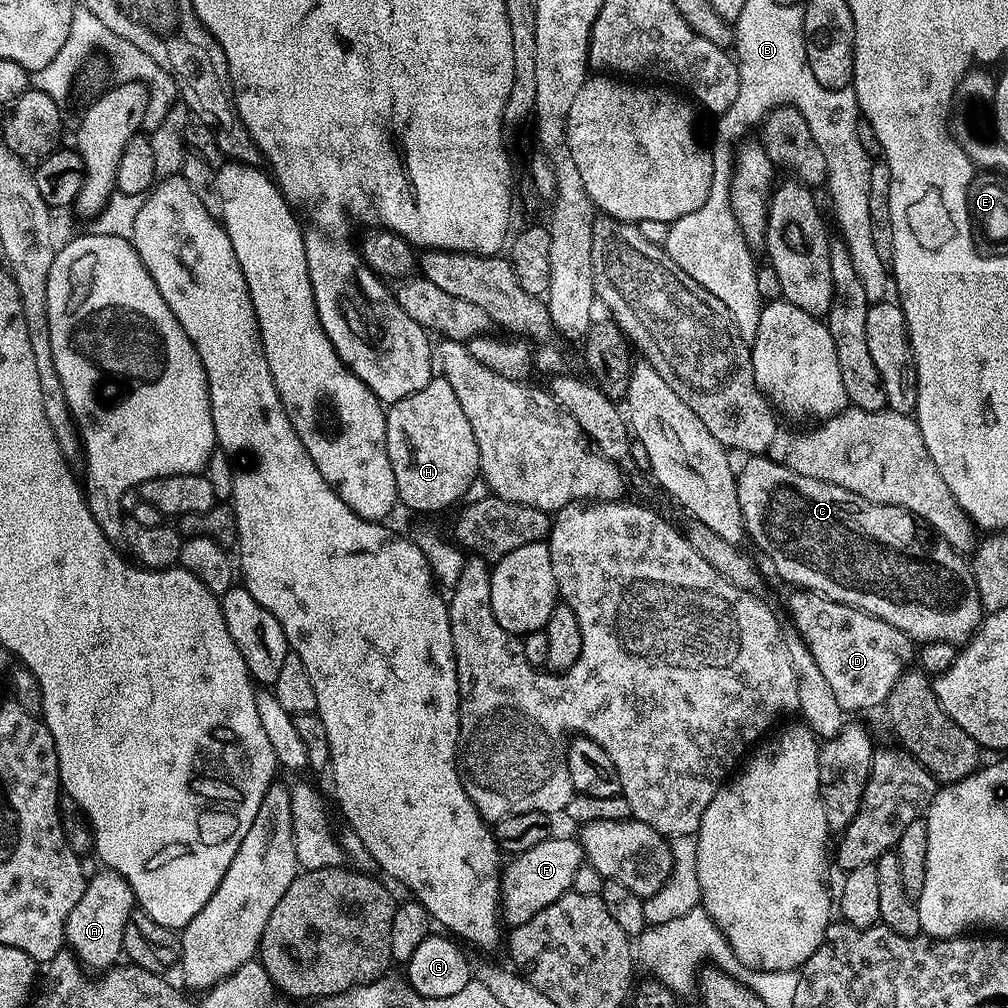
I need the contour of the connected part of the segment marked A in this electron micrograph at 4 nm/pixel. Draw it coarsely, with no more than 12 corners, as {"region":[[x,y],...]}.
{"region":[[119,872],[87,877],[64,939],[85,969],[121,959],[134,911]]}

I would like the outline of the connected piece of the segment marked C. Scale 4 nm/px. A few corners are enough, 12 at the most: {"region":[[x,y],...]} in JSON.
{"region":[[767,455],[749,541],[796,590],[916,642],[972,639],[969,561],[898,504]]}

